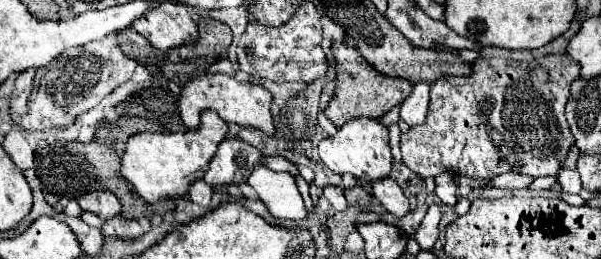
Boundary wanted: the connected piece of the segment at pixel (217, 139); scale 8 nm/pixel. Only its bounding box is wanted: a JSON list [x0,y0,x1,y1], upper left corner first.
[121,111,225,203]

